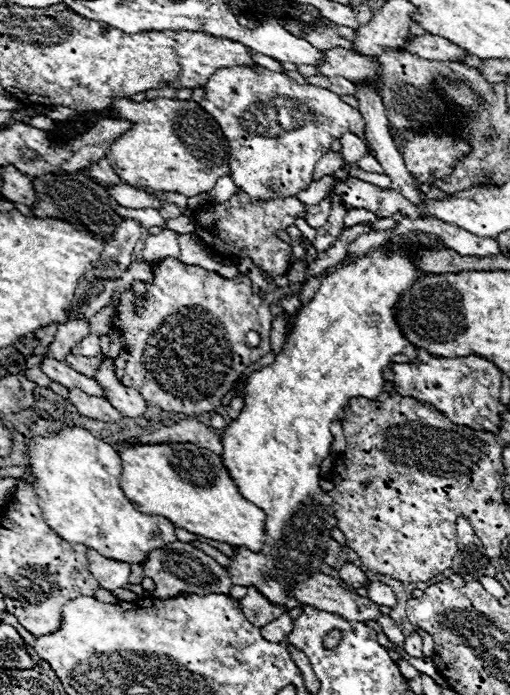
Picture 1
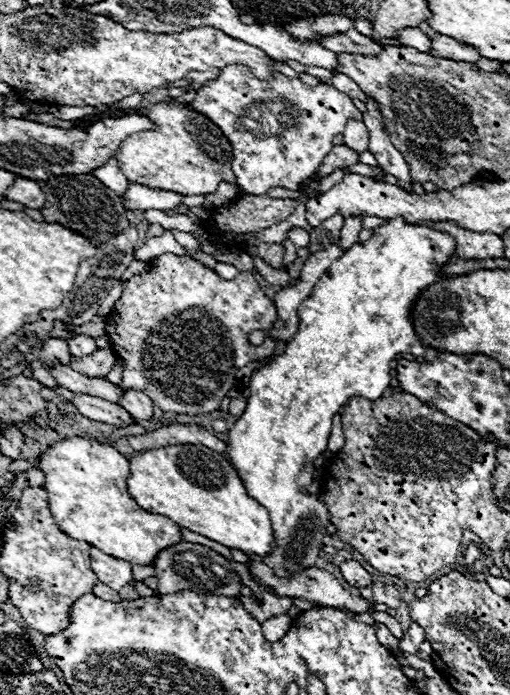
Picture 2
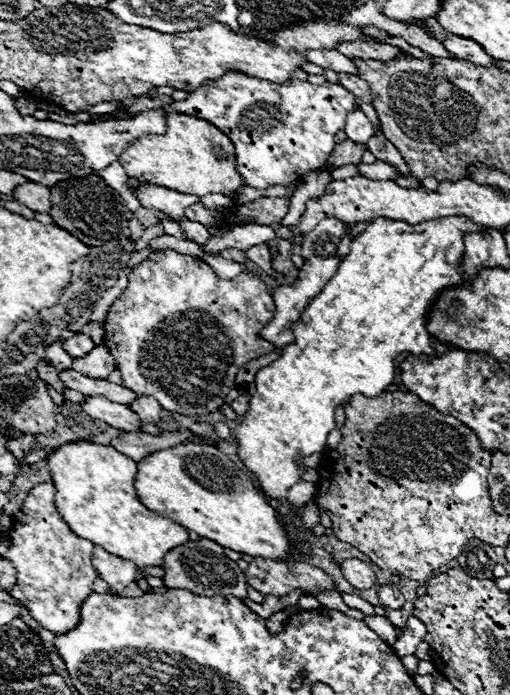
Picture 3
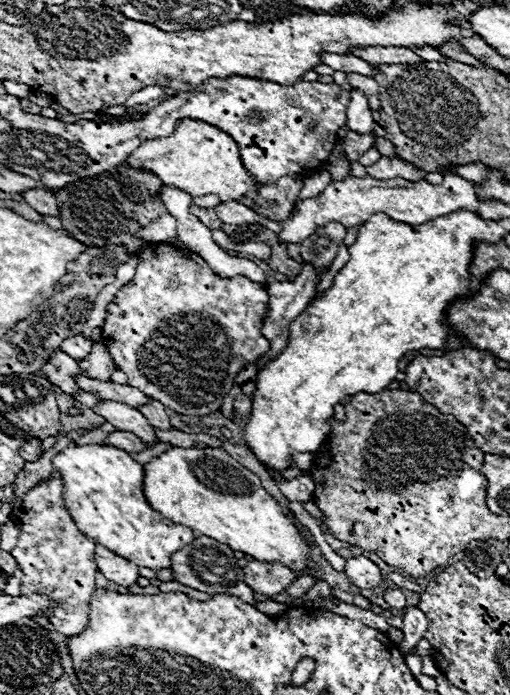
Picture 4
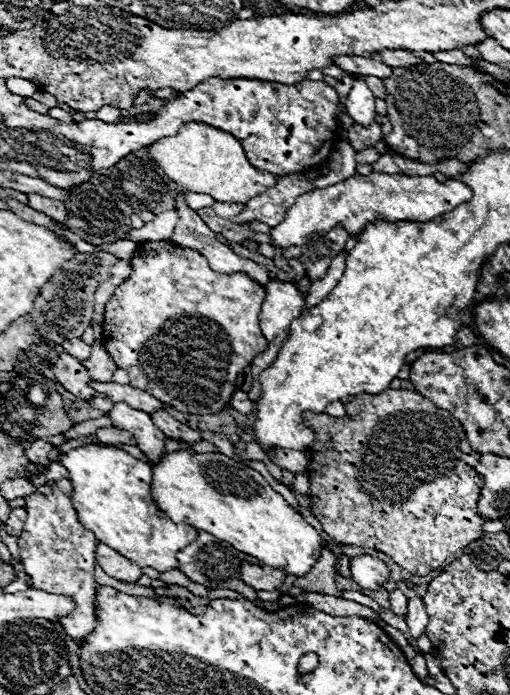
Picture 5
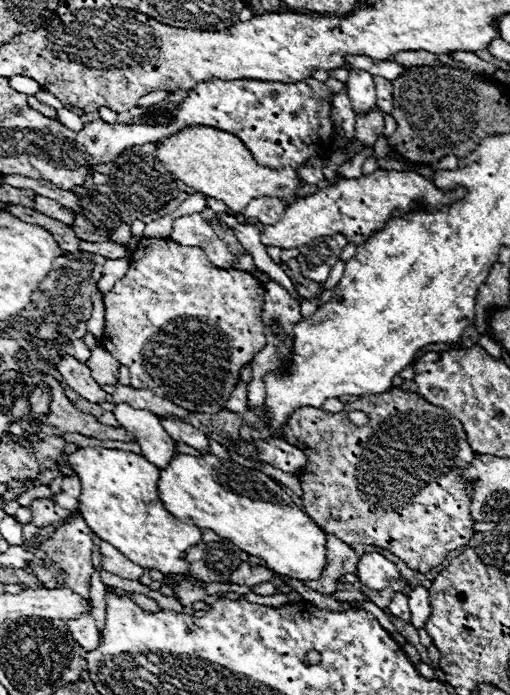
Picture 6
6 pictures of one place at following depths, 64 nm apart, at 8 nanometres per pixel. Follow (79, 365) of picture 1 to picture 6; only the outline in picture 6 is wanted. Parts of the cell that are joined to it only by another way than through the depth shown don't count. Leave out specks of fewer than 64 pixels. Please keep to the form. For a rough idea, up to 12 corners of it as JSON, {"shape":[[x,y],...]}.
{"shape":[[100,346],[86,366],[98,384],[116,382],[118,362]]}

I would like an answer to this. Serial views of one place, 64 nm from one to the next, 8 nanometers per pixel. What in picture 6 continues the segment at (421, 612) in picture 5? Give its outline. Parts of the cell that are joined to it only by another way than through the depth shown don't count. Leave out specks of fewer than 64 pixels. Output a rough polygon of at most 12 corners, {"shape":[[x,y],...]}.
{"shape":[[426,588],[410,592],[410,624],[420,630],[430,616]]}

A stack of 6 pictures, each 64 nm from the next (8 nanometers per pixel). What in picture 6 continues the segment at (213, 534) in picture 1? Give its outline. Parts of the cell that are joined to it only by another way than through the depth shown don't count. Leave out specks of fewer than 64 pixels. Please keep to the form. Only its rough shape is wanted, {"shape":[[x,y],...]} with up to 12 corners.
{"shape":[[176,454],[158,490],[296,580],[324,570],[326,532],[256,468]]}

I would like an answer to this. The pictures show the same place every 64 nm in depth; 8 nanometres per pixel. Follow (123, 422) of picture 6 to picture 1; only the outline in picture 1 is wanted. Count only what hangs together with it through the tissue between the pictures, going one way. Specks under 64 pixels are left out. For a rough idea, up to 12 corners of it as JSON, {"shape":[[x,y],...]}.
{"shape":[[68,388],[68,402],[88,418],[116,422],[122,414],[106,398]]}

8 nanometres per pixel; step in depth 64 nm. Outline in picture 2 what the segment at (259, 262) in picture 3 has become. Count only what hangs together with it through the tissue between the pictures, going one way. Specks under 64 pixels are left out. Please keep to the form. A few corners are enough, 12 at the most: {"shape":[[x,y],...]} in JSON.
{"shape":[[254,258],[260,276],[270,284],[288,286],[286,270],[274,270],[264,260]]}

